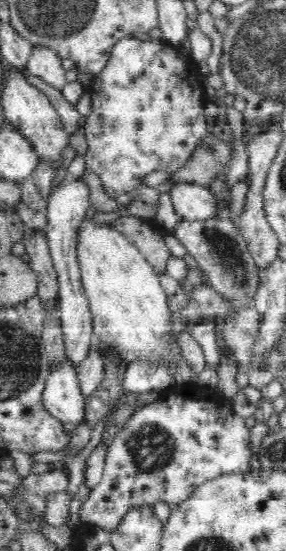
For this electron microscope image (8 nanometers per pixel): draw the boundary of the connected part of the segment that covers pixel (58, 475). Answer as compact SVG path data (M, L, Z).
M66 469L50 470L46 474L31 473L23 478L22 485L18 492L25 495L25 499L42 516L44 515L44 495L68 489L70 474Z

